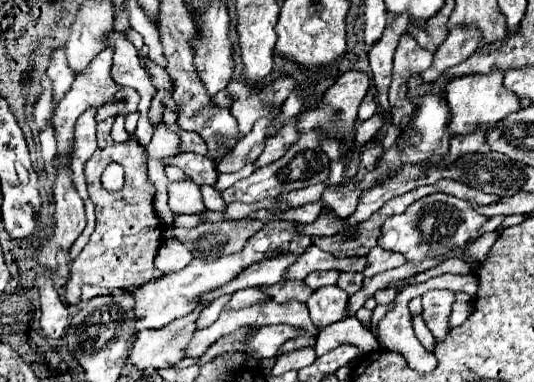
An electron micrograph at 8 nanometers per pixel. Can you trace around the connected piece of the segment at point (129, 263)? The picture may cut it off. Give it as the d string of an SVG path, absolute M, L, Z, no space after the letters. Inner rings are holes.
M107 118L97 124L99 148L89 158L87 168L85 168L89 198L95 204L97 226L95 226L95 232L91 234L89 242L81 250L81 254L71 262L69 280L65 284L65 298L69 304L79 304L81 288L85 284L99 286L105 290L115 290L115 288L127 290L127 288L139 288L141 284L155 278L153 258L157 254L157 248L161 246L163 228L161 228L161 220L157 218L157 214L153 210L155 188L147 182L145 150L137 142L123 142L123 144L113 142L113 138L111 138L113 120L115 118ZM109 162L119 162L125 168L125 188L119 194L109 194L101 186L101 174ZM137 216L143 216L143 234L141 234L141 240L129 240L129 236L135 236L135 234L131 234L133 226L129 226L129 224L135 222Z

